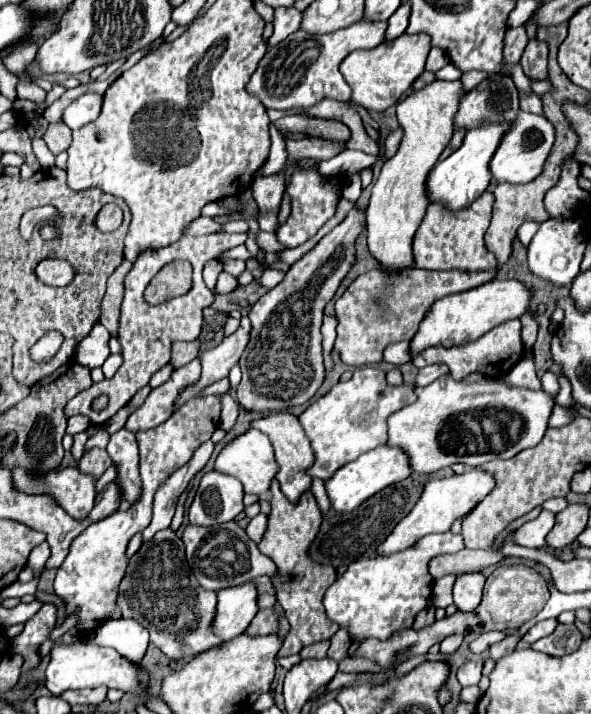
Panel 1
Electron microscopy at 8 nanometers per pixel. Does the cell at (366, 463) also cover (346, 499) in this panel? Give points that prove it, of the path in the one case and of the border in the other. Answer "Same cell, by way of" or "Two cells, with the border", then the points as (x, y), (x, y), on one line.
Same cell, by way of (358, 485)

